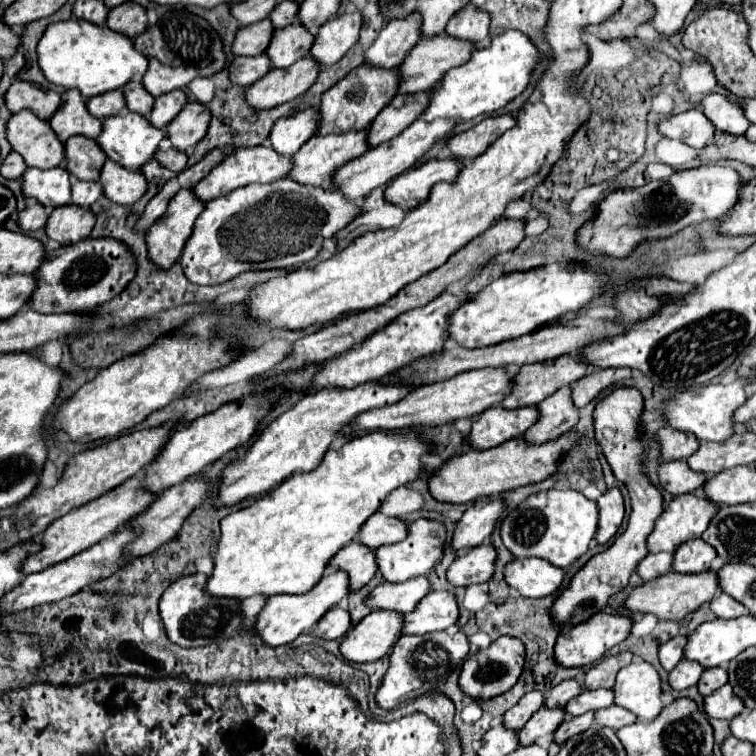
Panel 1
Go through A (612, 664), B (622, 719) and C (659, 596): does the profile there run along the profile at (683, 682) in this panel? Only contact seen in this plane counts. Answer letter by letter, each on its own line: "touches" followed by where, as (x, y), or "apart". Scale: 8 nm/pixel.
A: apart
B: apart
C: apart

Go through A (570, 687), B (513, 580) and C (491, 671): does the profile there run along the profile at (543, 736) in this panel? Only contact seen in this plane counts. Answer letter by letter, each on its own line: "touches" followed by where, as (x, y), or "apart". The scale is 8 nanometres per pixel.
A: touches (553, 707)
B: apart
C: apart

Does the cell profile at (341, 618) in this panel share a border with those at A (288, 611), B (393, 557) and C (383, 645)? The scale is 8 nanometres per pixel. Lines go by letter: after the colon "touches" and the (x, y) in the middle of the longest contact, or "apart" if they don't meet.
A: touches (323, 616)
B: apart
C: touches (348, 632)

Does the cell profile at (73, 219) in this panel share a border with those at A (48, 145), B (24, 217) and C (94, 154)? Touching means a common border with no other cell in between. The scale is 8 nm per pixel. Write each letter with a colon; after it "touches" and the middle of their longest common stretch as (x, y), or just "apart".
A: apart
B: touches (47, 219)
C: apart

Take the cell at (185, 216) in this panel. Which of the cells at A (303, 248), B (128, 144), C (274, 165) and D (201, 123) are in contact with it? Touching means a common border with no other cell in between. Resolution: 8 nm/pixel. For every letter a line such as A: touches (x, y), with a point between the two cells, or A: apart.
A: touches (192, 232)
B: apart
C: touches (198, 196)
D: apart

